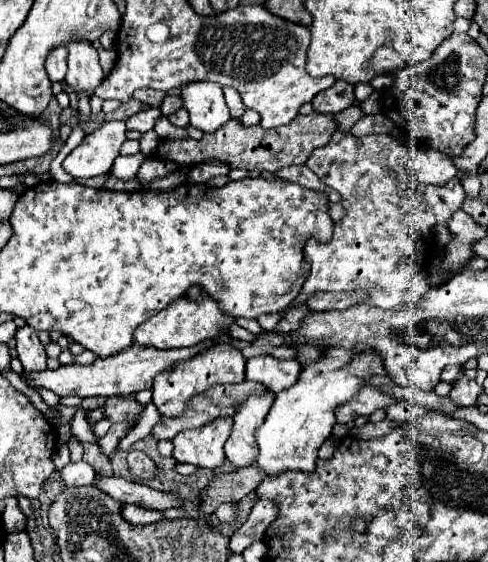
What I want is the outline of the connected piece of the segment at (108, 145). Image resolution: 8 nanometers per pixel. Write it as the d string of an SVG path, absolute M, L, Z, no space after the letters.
M123 120L105 122L101 128L83 138L83 142L63 160L63 168L75 178L95 178L99 174L107 174L125 140Z

